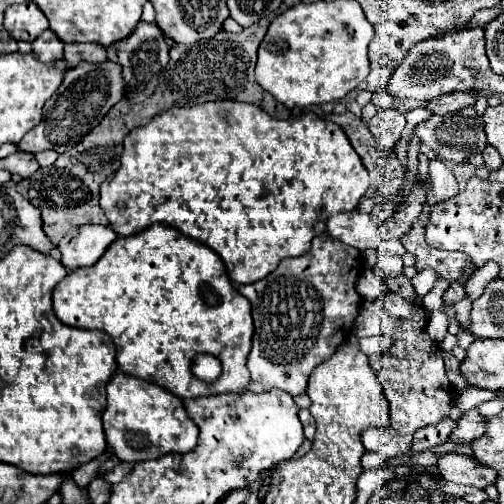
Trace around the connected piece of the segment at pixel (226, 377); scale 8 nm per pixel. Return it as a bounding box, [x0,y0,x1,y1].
[53,224,253,398]

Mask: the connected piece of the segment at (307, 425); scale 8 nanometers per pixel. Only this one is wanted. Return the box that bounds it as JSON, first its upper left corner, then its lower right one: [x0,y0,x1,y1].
[299,409,315,440]

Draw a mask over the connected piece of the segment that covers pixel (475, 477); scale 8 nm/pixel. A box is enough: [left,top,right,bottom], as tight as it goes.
[437,454,497,488]

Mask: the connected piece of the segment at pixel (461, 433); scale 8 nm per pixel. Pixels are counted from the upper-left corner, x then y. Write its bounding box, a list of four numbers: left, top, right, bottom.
[449,410,485,444]

